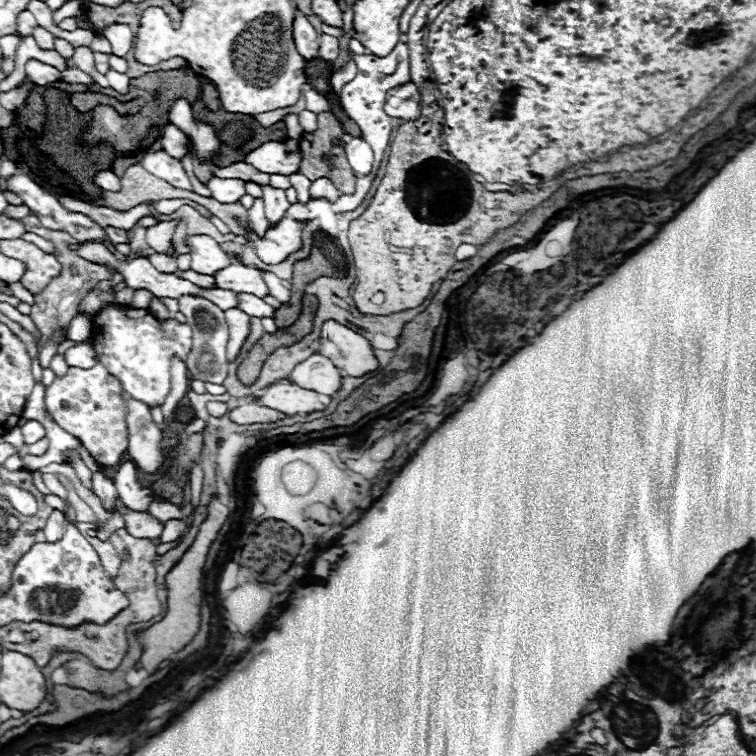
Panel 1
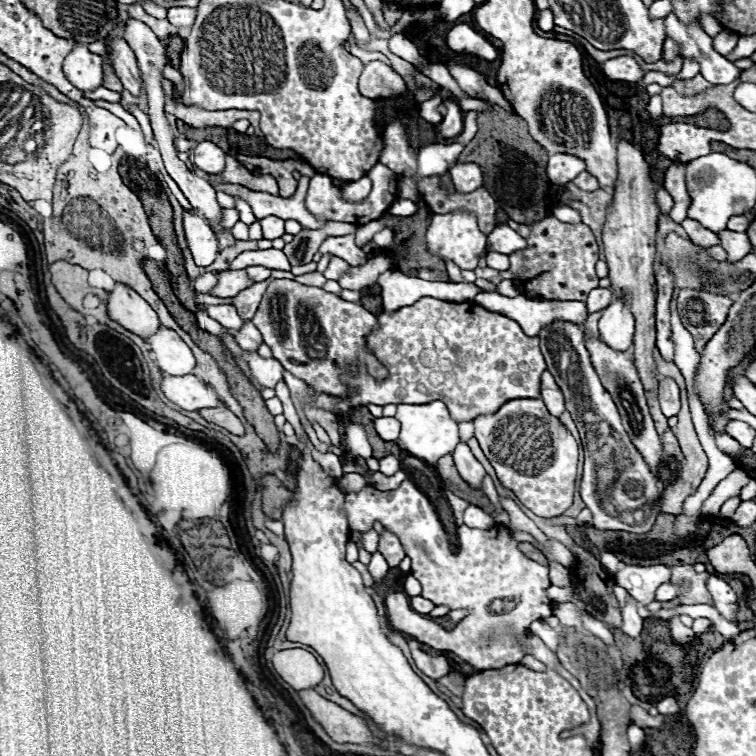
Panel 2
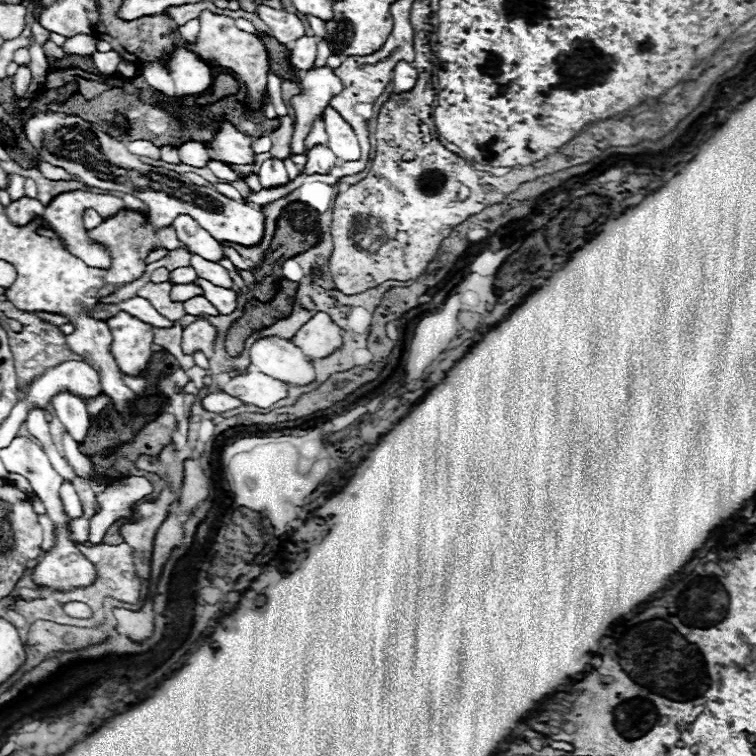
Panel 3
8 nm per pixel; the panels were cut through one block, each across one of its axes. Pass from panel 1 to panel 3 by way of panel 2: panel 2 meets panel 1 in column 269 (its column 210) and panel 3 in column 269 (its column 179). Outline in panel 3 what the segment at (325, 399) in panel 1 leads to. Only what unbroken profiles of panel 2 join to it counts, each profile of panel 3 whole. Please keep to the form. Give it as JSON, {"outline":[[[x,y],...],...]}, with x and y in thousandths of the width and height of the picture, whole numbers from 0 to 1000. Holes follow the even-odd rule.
{"outline":[[[339,489],[304,500],[304,505],[294,511],[294,516],[304,524],[312,524],[323,534],[336,534],[344,540],[357,540],[362,532],[378,524],[378,508],[373,503],[357,500]]]}

